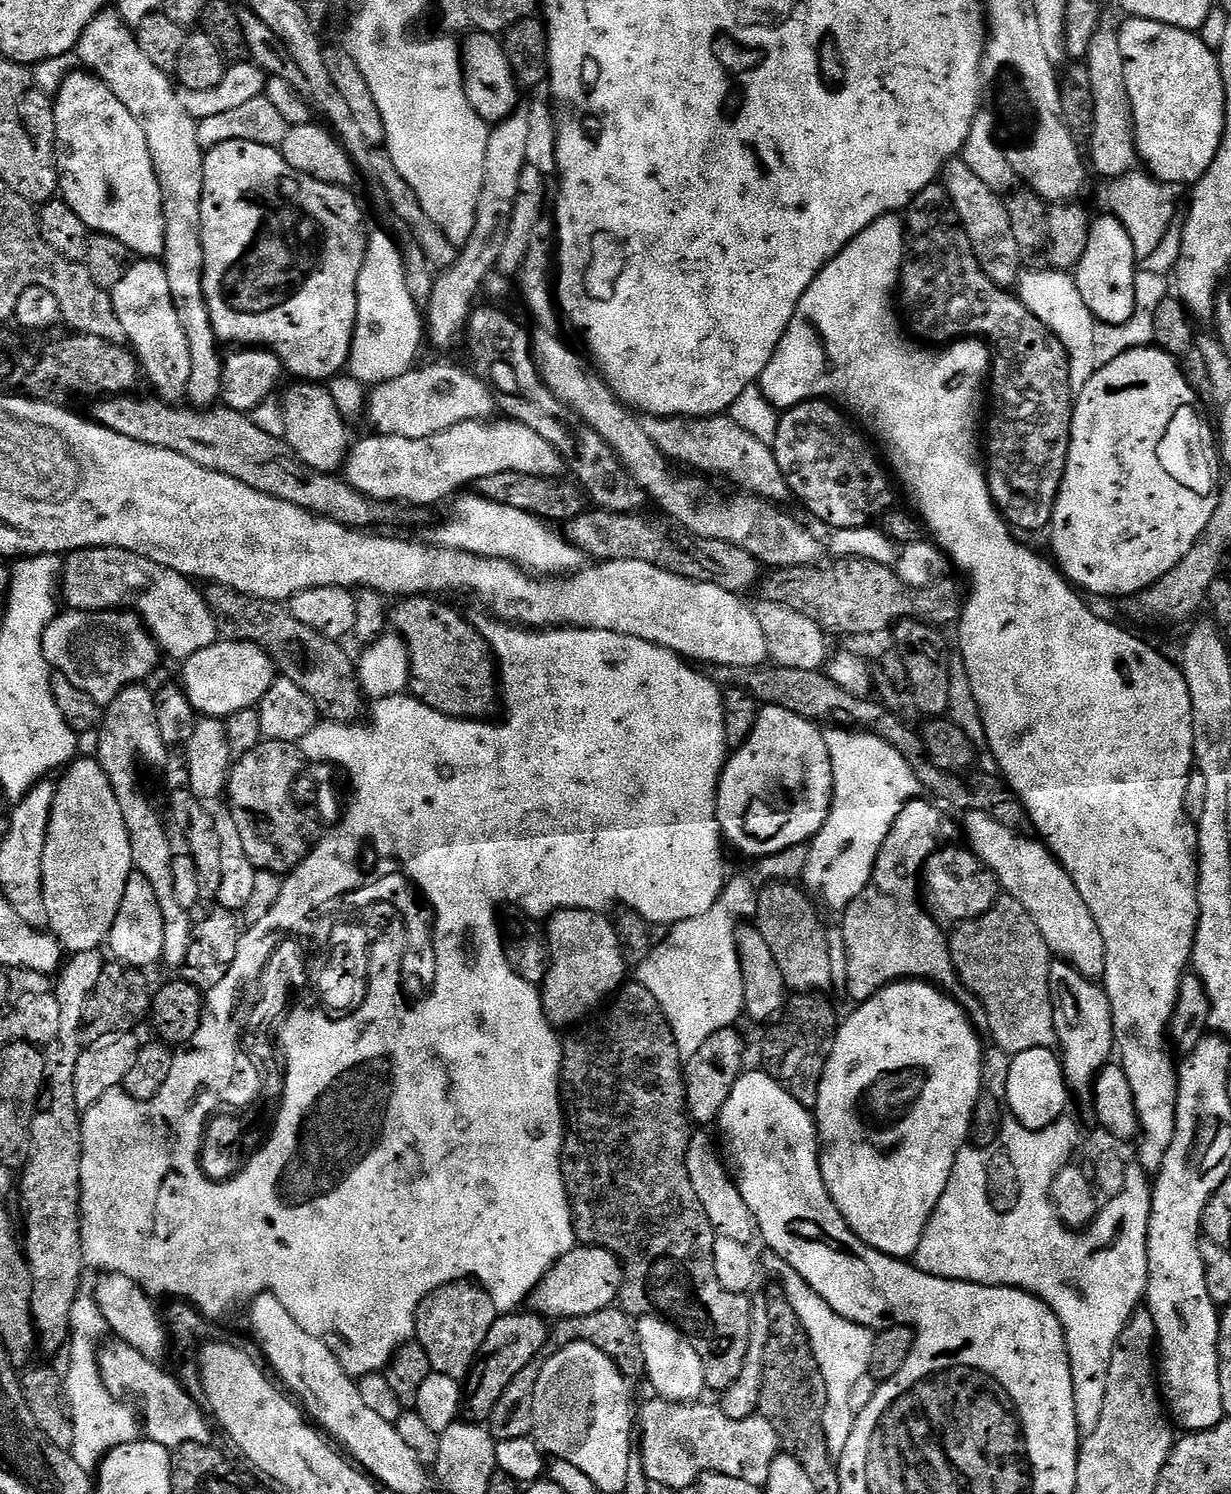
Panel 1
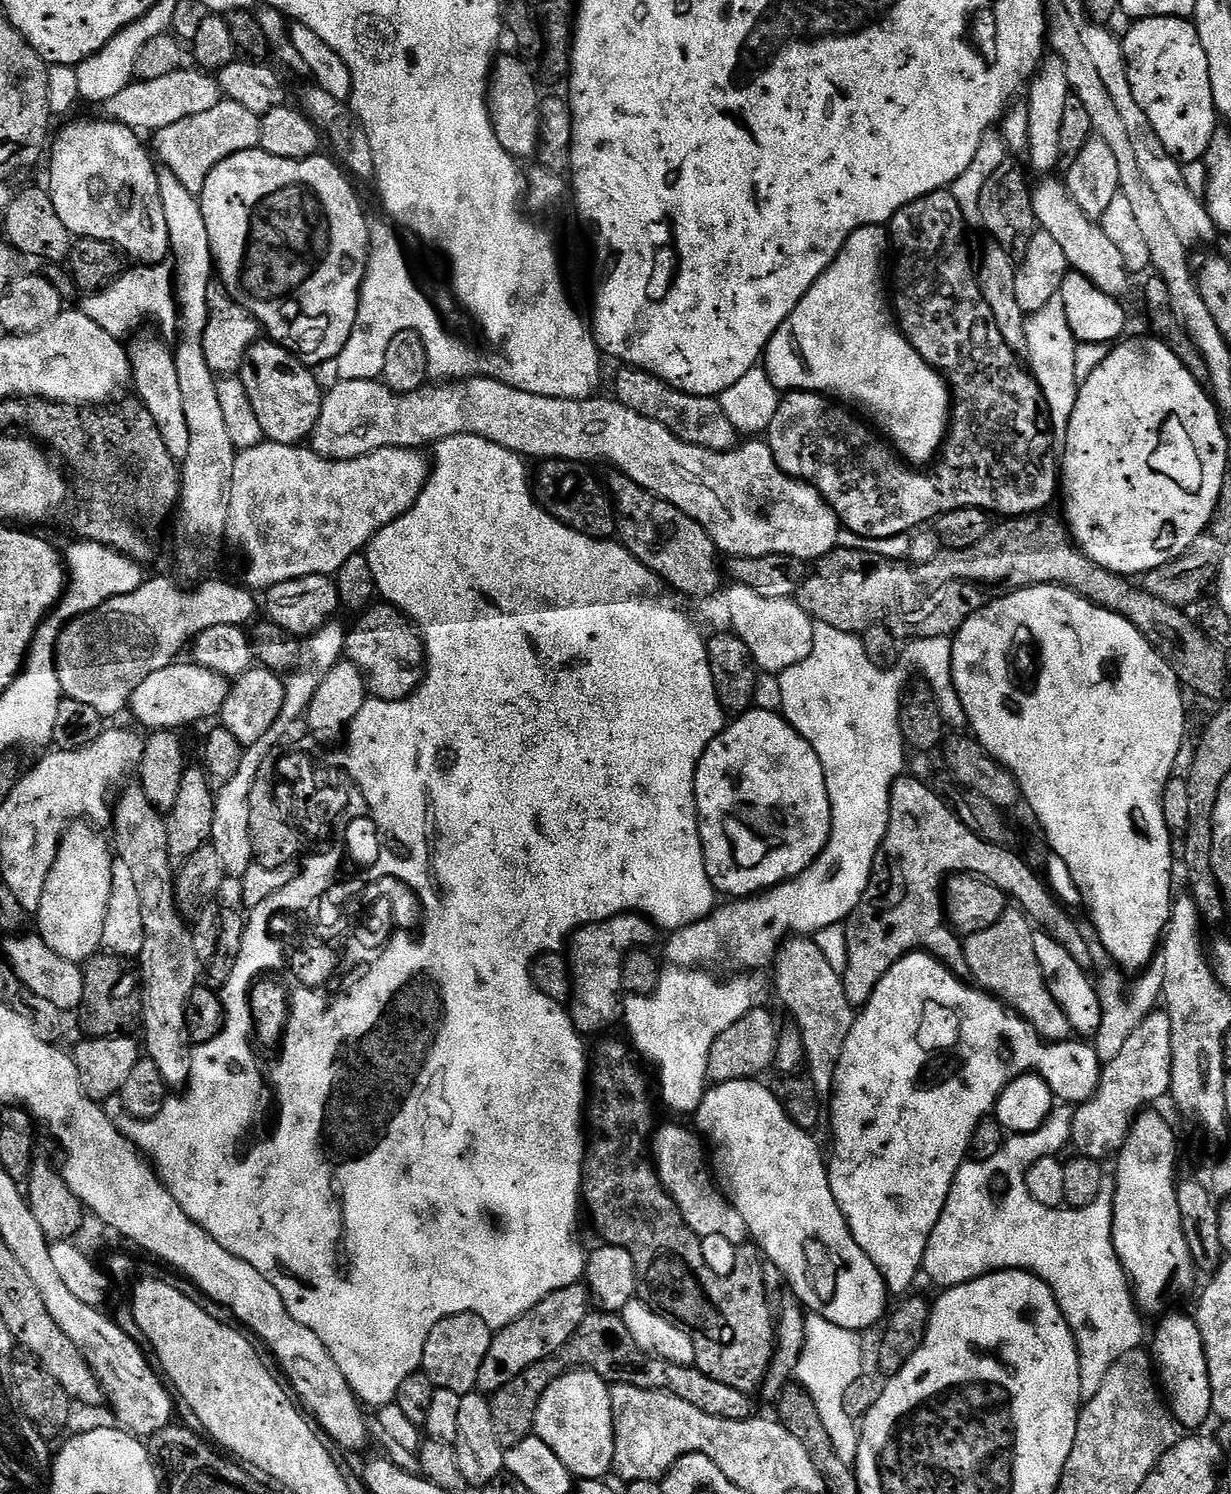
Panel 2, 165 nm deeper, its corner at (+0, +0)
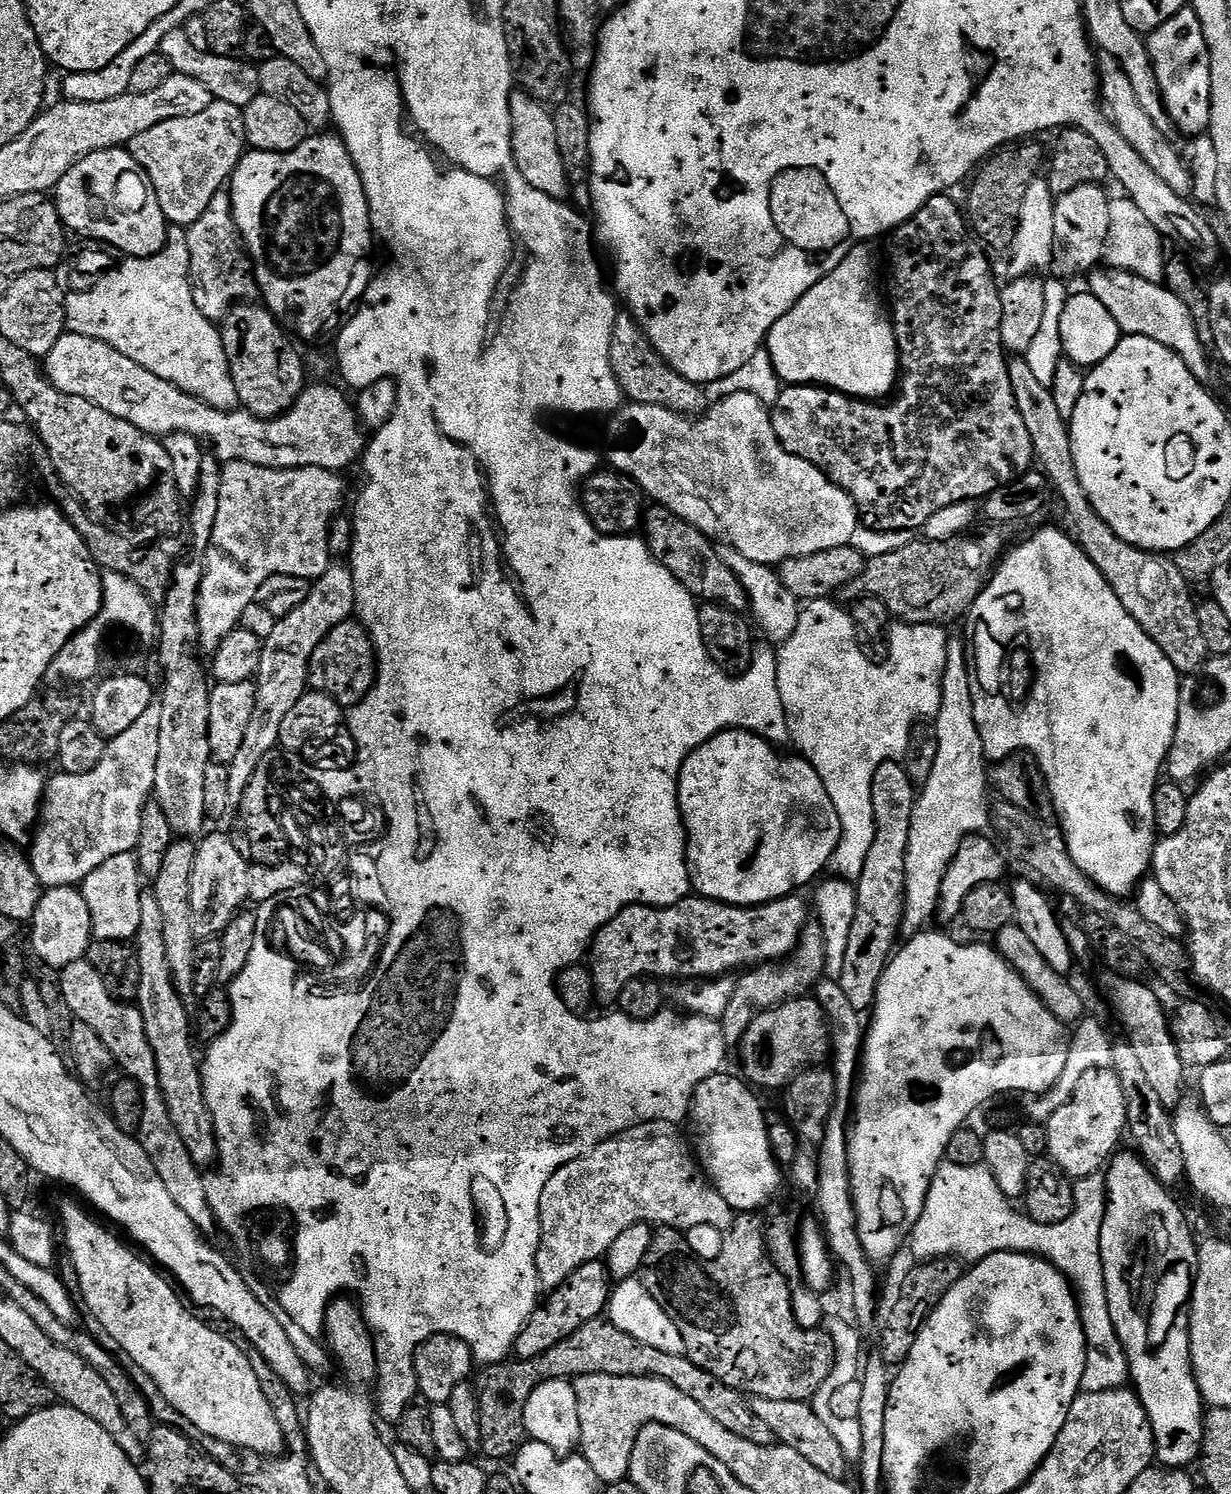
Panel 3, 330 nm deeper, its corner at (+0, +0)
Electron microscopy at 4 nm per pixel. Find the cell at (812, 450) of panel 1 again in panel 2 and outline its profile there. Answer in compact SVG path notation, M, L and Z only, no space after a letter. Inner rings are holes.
M941 190L931 192L922 198L918 198L909 204L903 204L892 215L890 221L890 248L896 251L896 296L894 292L894 315L898 321L898 327L904 337L914 346L914 350L927 364L936 369L950 385L950 419L948 421L948 434L944 437L942 451L938 459L927 470L913 470L863 419L840 420L840 416L834 409L828 408L830 403L827 395L819 392L790 392L781 399L777 412L774 413L774 422L770 422L766 433L768 449L774 454L774 462L786 475L795 480L804 480L820 492L820 497L825 500L834 510L841 525L854 535L860 535L868 542L877 542L888 539L891 536L904 533L915 533L917 529L929 520L935 521L937 517L948 511L958 510L964 507L982 508L989 514L1000 515L1000 518L1015 518L1017 516L1029 516L1032 512L1042 512L1049 507L1048 503L1058 496L1058 456L1052 451L1052 426L1048 416L1046 398L1038 382L1023 363L1018 361L1018 353L1010 350L998 331L994 322L994 314L990 314L990 306L986 306L986 298L982 298L980 281L977 269L974 267L974 252L968 249L968 232L962 210L951 194L951 191Z

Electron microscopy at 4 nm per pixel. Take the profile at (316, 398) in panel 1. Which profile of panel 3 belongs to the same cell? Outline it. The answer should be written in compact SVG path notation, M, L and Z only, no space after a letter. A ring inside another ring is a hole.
M245 302L229 310L222 321L220 337L230 366L230 378L234 378L234 390L238 390L240 408L263 420L273 420L289 412L306 387L306 360L304 364L284 325L259 303Z

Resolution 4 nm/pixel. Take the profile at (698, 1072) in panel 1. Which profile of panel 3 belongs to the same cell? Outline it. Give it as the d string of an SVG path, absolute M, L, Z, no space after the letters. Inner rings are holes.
M801 998L759 1012L740 1039L738 1051L739 1071L753 1089L783 1090L799 1072L805 1071L809 1066L823 1065L829 1059L832 1033L828 1031L828 1020L820 1003L815 998Z

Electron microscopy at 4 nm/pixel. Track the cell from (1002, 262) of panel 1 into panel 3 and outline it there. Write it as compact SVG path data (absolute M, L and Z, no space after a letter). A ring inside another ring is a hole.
M1012 358L1008 361L1010 386L1014 386L1014 402L1018 402L1018 414L1030 430L1032 455L1051 487L1058 493L1064 503L1063 531L1067 532L1077 546L1081 548L1098 566L1108 585L1118 594L1122 606L1128 608L1133 618L1148 631L1148 636L1170 658L1177 672L1199 673L1209 659L1208 640L1204 637L1204 628L1200 625L1200 616L1192 605L1192 592L1188 589L1189 581L1178 570L1175 559L1164 554L1144 552L1130 546L1094 510L1082 482L1078 482L1078 470L1074 466L1072 453L1072 434L1069 421L1058 414L1057 403L1051 388L1042 386L1033 375L1024 358Z

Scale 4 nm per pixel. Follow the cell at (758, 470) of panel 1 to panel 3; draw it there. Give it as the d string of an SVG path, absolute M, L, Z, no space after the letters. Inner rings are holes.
M627 310L621 311L614 322L610 338L610 366L621 392L633 404L662 406L666 410L678 413L679 416L693 418L701 415L709 407L707 391L701 385L682 378L682 374L678 374L661 360L652 348L647 334L640 329L640 323Z

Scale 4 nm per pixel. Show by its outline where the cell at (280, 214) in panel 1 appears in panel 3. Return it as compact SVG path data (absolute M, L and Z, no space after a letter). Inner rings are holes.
M312 134L307 140L289 152L258 152L245 151L244 157L232 172L230 195L232 198L232 213L236 225L244 238L244 247L252 258L252 271L256 273L256 284L260 288L263 307L267 308L293 337L305 340L308 344L320 344L323 340L331 341L346 323L346 317L363 301L364 292L372 281L374 267L368 259L372 256L372 236L374 237L374 218L368 209L368 199L362 186L362 178L346 150L344 141L339 135Z

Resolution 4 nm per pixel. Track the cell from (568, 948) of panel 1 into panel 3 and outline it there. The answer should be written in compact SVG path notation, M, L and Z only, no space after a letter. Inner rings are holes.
M692 894L689 895L688 899L686 900L679 900L677 904L672 904L669 906L669 908L648 908L645 906L645 904L631 904L629 908L623 908L622 911L618 915L614 917L610 922L606 922L603 924L600 929L596 932L595 938L592 940L592 943L590 945L590 960L592 956L592 961L590 961L590 967L592 970L592 977L594 978L594 986L596 987L596 998L597 1001L602 1005L604 1004L612 1004L615 1005L617 1001L619 1001L620 998L620 991L624 989L628 983L632 980L638 980L641 978L661 978L660 976L668 976L664 978L671 978L673 981L676 982L683 982L685 980L703 980L705 978L719 978L722 976L727 976L729 974L735 973L735 968L740 968L739 970L747 970L750 968L757 967L762 964L767 964L769 962L779 962L789 956L792 955L793 952L796 950L796 945L800 942L800 935L802 934L804 930L804 925L808 923L810 919L810 908L808 905L808 908L806 905L803 904L802 901L799 900L799 895L793 894L790 896L784 896L780 900L772 900L769 904L757 904L755 906L737 906L735 904L721 904L719 900L709 900L707 898L701 898L699 895Z

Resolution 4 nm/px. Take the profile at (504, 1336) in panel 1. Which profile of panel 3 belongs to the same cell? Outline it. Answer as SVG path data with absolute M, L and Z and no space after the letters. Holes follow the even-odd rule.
M603 1259L594 1262L586 1262L561 1288L551 1289L547 1293L548 1301L541 1303L526 1326L518 1334L514 1349L515 1359L529 1360L546 1354L554 1346L558 1346L566 1338L570 1338L582 1326L586 1326L592 1320L599 1320L605 1315L608 1301L614 1291L610 1283L608 1265ZM609 1284L609 1285L608 1285Z

